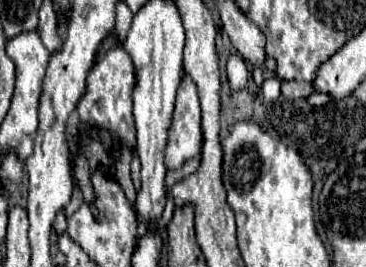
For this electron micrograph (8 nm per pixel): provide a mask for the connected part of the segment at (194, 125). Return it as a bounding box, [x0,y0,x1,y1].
[165,73,201,169]

